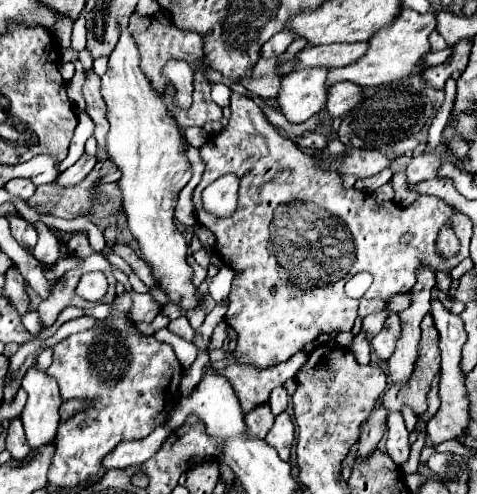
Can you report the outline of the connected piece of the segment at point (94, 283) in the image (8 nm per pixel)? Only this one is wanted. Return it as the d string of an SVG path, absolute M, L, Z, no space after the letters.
M99 271L85 273L77 287L77 293L87 301L99 301L105 295L105 291L107 291L107 279Z

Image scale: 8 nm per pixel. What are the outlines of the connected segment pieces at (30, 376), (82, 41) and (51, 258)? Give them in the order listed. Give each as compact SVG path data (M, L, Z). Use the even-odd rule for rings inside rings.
M35 365L23 377L23 389L27 391L29 399L21 413L21 421L31 451L37 451L55 439L61 419L59 407L63 401L57 381L53 377L47 377L43 371L37 371Z
M81 17L77 23L73 23L73 49L81 51L87 45L87 27L85 27L85 19Z
M36 221L33 225L38 232L38 241L32 254L37 260L43 260L50 264L56 263L59 259L60 245L54 233L48 233L48 226L40 221Z

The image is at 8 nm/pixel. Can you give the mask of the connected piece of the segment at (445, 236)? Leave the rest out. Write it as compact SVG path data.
M449 227L441 229L441 235L439 235L439 253L443 257L451 257L457 253L457 237L453 235L453 231Z

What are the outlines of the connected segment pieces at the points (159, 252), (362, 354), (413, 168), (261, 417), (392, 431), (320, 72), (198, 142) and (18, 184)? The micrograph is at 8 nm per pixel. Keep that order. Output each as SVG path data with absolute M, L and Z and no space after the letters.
M123 29L119 43L115 45L113 53L109 55L109 69L101 77L101 95L107 103L107 119L111 125L107 139L105 139L107 141L107 155L115 163L115 167L123 173L123 177L119 179L119 187L123 191L123 207L127 213L129 229L131 229L133 237L139 241L143 259L153 267L153 273L155 273L161 289L181 309L193 309L199 303L195 299L197 289L191 285L193 269L185 261L187 259L187 241L173 221L173 211L175 211L179 193L191 179L191 165L185 157L187 141L185 141L185 133L177 125L175 117L169 115L169 107L163 101L163 93L155 91L151 87L151 81L141 71L139 51L137 51L137 45L135 45L129 29Z
M359 331L359 335L353 339L353 343L349 345L351 353L357 357L357 361L361 365L369 365L371 363L371 347L366 339L365 331Z
M427 153L421 157L413 157L407 165L407 181L419 183L423 179L435 179L439 169L439 157L435 153Z
M261 405L261 407L255 409L253 413L249 413L249 415L245 417L249 437L265 439L265 435L267 435L269 429L273 427L273 419L275 419L275 417L271 415L271 409L267 409L267 405Z
M391 413L387 421L387 455L401 467L409 459L409 433L401 413Z
M299 69L283 77L277 105L289 123L305 123L325 105L327 69Z
M191 127L191 129L187 129L187 141L189 141L189 145L191 147L203 147L205 145L205 141L209 139L209 135L201 129L201 127Z
M11 179L7 185L5 185L5 191L9 191L11 195L19 195L23 199L31 199L33 193L35 193L35 185L31 179Z

